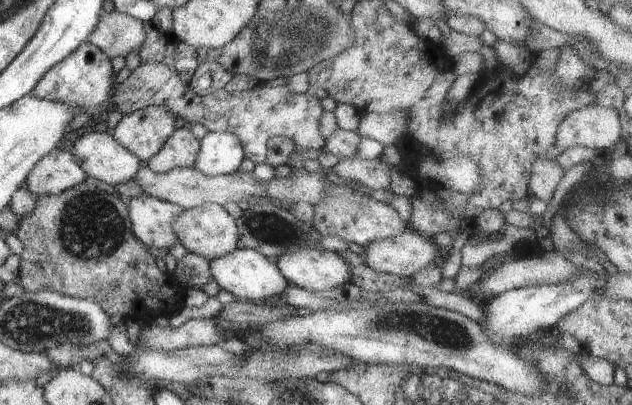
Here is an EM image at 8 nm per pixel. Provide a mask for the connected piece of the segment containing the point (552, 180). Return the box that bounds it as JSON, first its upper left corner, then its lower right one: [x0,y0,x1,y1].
[528,157,566,203]

